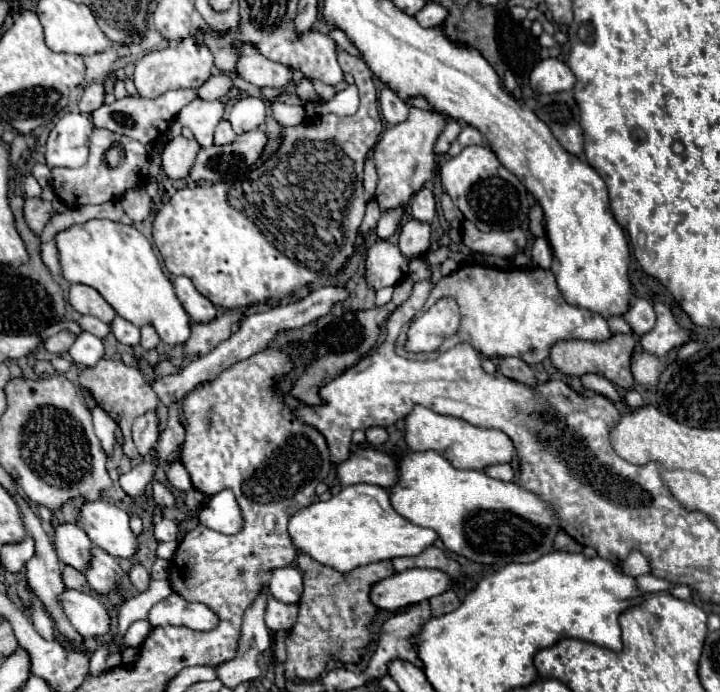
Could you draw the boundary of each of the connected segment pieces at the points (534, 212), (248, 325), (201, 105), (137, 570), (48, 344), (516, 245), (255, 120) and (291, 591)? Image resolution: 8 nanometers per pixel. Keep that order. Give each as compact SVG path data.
M533 205L529 211L529 229L535 237L543 237L545 235L545 227L543 227L543 211L539 205Z
M321 287L321 289L315 289L311 291L307 297L303 297L301 301L293 301L293 303L281 303L265 313L253 313L249 315L237 333L233 333L227 341L219 343L211 353L203 355L203 357L197 357L193 359L185 369L181 369L179 373L175 375L165 375L165 377L157 377L153 381L153 391L159 395L159 399L163 401L163 405L171 405L173 401L181 401L189 391L193 391L199 383L207 383L207 381L213 381L221 371L225 371L227 367L231 367L233 363L237 361L243 361L259 351L263 351L267 347L267 343L281 331L281 329L295 329L295 327L303 327L323 315L327 315L335 303L339 301L345 301L349 297L349 291L347 287Z
M231 89L225 99L217 99L217 101L193 99L177 115L177 121L191 129L191 133L195 135L195 139L197 139L197 143L201 147L211 147L213 145L213 131L215 131L217 123L223 119L227 99L229 97L237 97L237 95L241 95L241 91L239 89Z
M133 563L133 567L129 569L129 579L131 579L131 583L137 591L145 591L149 587L151 577L149 577L147 569L141 563Z
M63 329L63 331L55 333L55 335L51 335L43 345L45 345L45 349L47 349L49 353L57 353L57 355L61 355L61 353L65 353L65 351L71 347L71 343L75 341L75 337L77 337L75 333Z
M471 221L463 223L463 245L477 253L499 257L513 257L525 245L525 235L519 227L515 231L479 231Z
M257 97L239 99L231 105L229 123L233 125L233 131L241 135L257 129L265 121L265 111L267 111L267 105L263 99L257 99Z
M293 565L279 567L279 569L271 571L269 591L275 599L279 599L283 603L297 603L301 597L301 591L303 591L301 571Z

